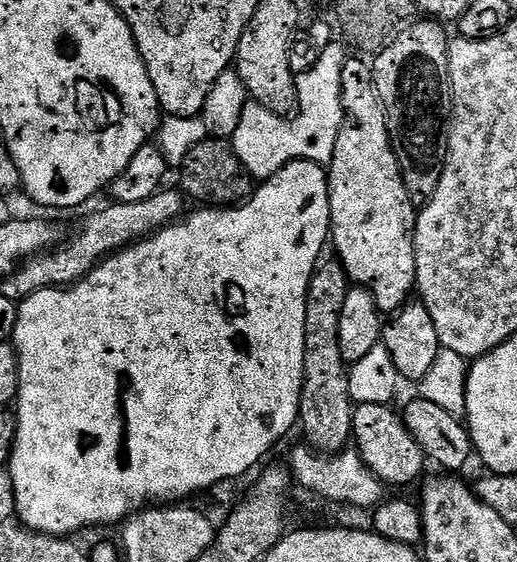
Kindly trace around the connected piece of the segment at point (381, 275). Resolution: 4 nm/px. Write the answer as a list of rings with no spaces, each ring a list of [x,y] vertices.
[[[362,56],[347,57],[342,69],[342,127],[336,140],[336,152],[328,167],[330,179],[330,238],[337,261],[355,286],[363,286],[376,300],[383,315],[390,316],[411,301],[416,280],[414,255],[414,224],[416,207],[404,188],[402,169],[390,143],[386,127],[386,110],[374,87],[371,63]]]

